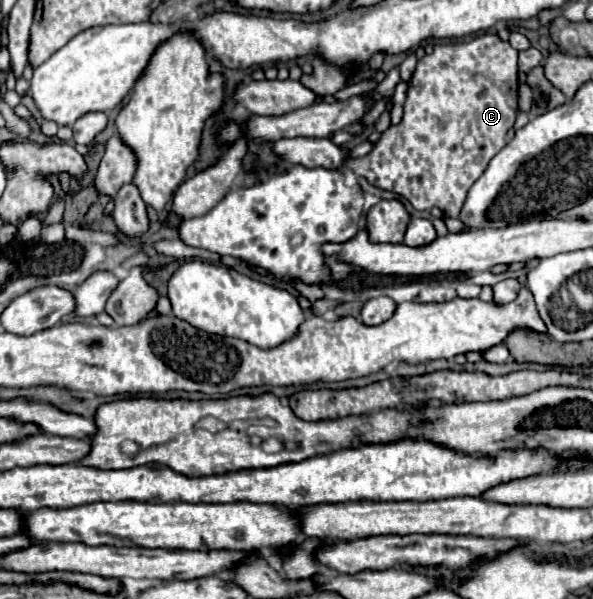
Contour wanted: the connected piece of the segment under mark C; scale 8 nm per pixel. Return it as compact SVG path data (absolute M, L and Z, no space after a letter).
M480 35L468 43L436 45L430 55L424 55L418 61L408 83L402 121L398 125L390 125L368 155L350 159L346 165L354 173L364 175L370 185L402 195L418 211L438 207L444 215L458 217L468 189L484 173L490 159L506 145L506 133L514 127L518 113L516 59L518 51L498 35Z

